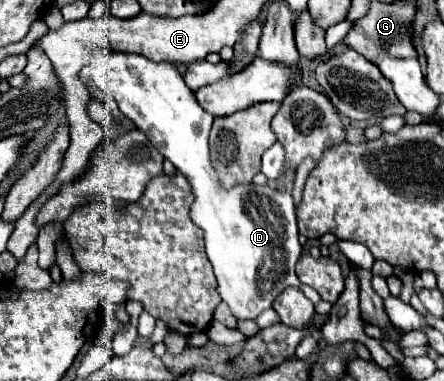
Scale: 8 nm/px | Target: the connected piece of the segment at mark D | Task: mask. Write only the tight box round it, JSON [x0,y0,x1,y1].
[87,49,321,319]

